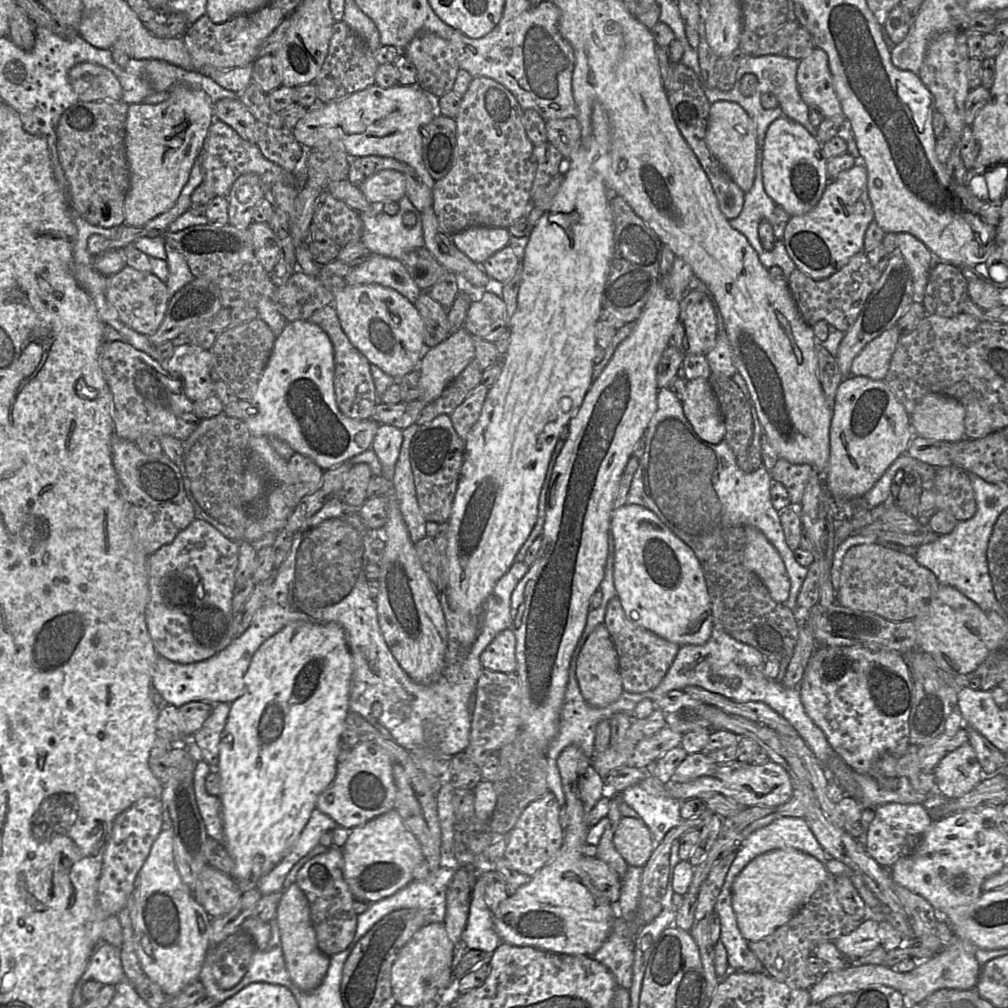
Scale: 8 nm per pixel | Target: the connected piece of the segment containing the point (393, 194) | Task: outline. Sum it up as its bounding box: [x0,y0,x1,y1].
[359,169,406,203]

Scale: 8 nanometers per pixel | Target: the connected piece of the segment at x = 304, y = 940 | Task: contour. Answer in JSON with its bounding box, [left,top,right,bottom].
[276,882,330,991]

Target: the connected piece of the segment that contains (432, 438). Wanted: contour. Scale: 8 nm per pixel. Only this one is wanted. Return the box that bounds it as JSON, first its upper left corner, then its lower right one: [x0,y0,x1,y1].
[410,414,464,522]

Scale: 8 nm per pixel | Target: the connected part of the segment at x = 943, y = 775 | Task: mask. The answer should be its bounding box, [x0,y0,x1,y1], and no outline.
[934,742,986,798]

